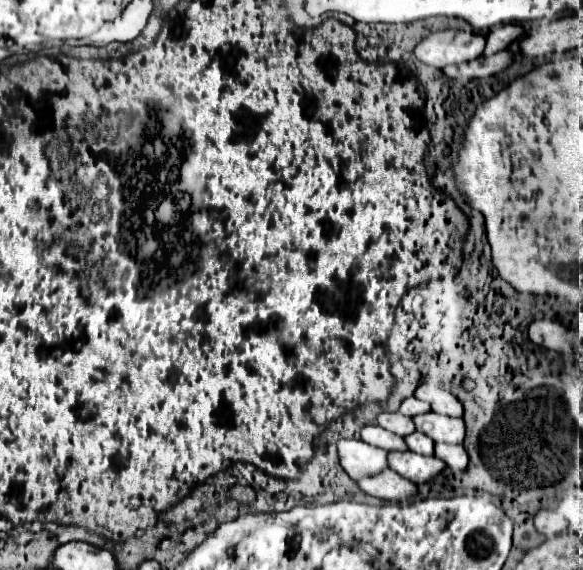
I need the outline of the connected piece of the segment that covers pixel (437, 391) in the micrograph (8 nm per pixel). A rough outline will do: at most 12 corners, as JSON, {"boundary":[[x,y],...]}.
{"boundary":[[419,386],[415,396],[435,412],[463,416],[461,402],[447,390]]}

